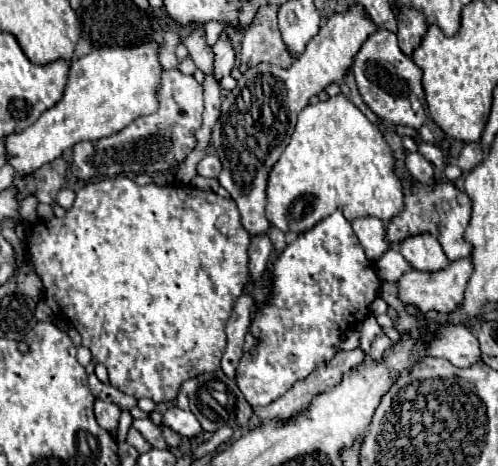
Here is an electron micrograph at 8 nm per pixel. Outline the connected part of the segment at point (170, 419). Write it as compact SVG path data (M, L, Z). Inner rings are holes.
M170 407L164 413L164 425L168 425L172 431L176 431L182 437L196 437L202 433L202 427L194 417L194 413L180 407Z

